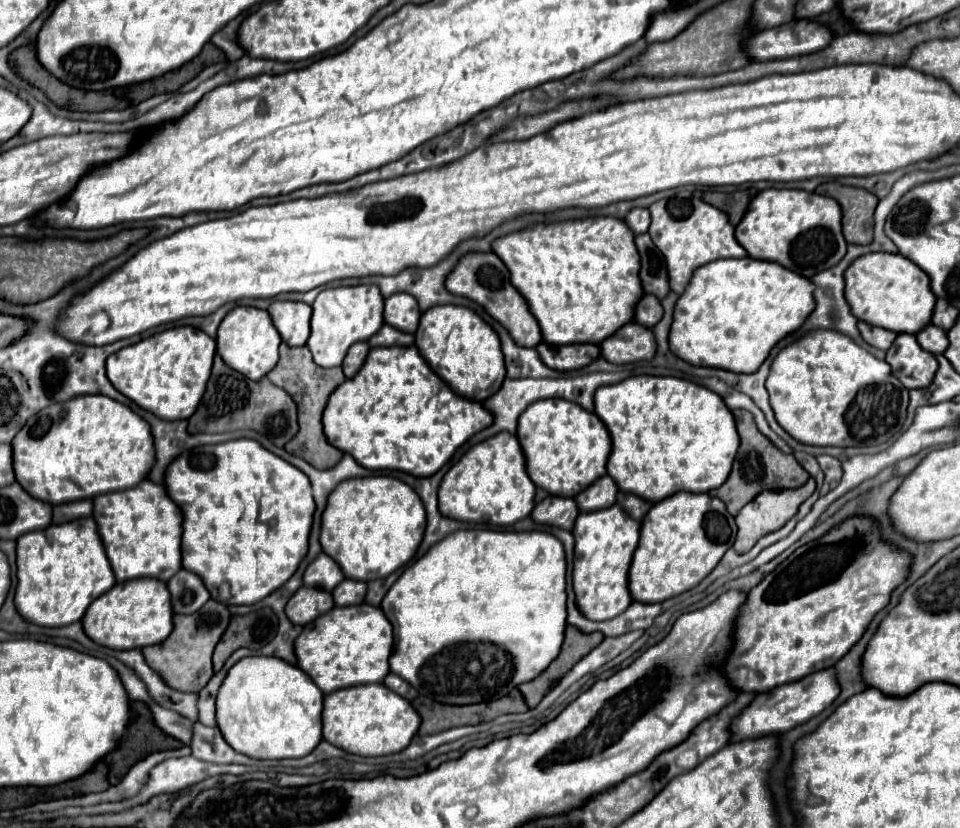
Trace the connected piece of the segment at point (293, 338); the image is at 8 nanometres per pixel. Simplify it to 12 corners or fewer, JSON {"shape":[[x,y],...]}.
{"shape":[[273,301],[269,315],[291,347],[309,337],[311,307]]}

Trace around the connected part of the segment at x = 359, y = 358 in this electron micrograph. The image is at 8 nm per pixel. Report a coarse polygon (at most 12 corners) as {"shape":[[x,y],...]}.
{"shape":[[365,341],[349,347],[343,365],[347,379],[361,369],[369,345]]}

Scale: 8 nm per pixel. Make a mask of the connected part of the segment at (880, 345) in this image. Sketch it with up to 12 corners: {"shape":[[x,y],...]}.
{"shape":[[859,321],[857,327],[869,345],[891,347],[893,331]]}

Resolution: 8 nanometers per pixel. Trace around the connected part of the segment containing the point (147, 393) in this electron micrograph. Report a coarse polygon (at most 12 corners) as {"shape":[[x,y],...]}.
{"shape":[[175,327],[107,359],[113,387],[161,419],[189,419],[215,341]]}

